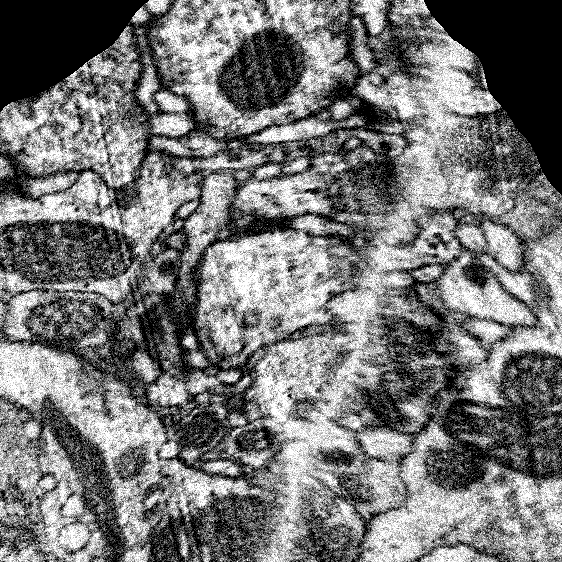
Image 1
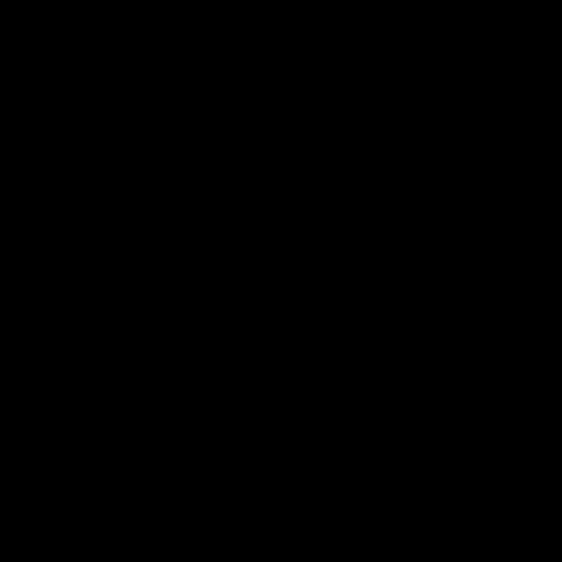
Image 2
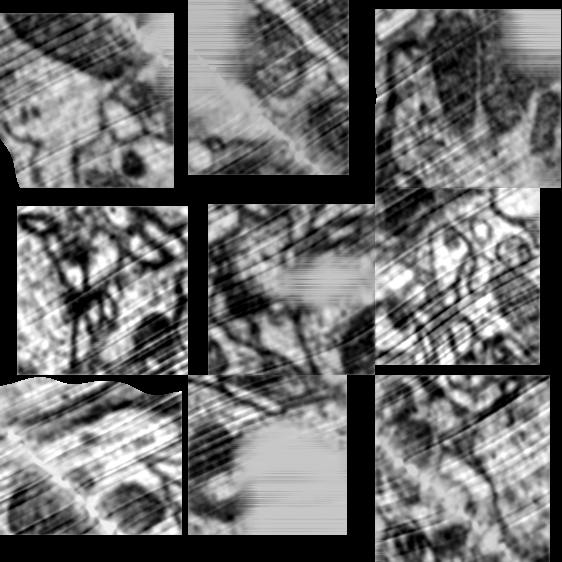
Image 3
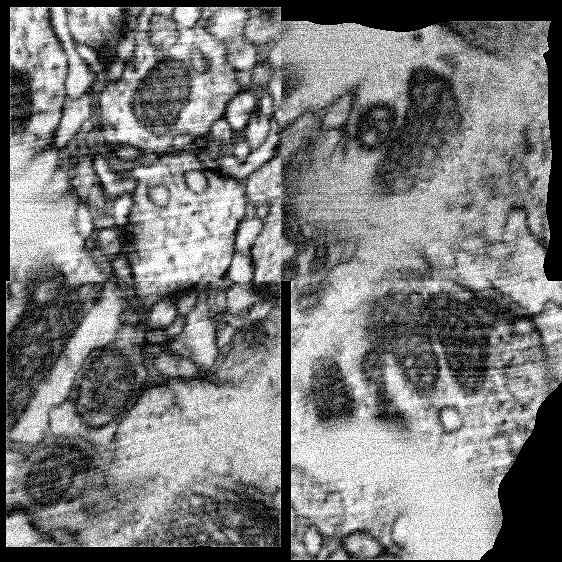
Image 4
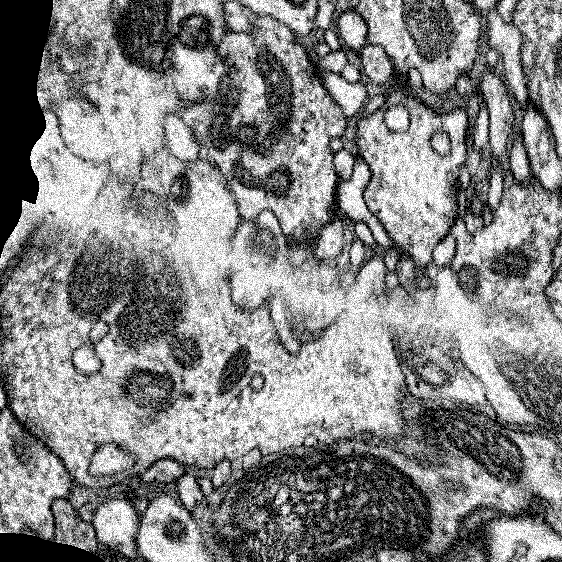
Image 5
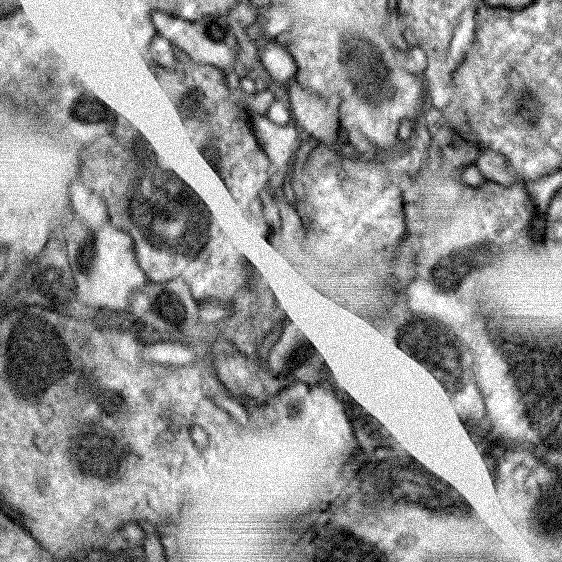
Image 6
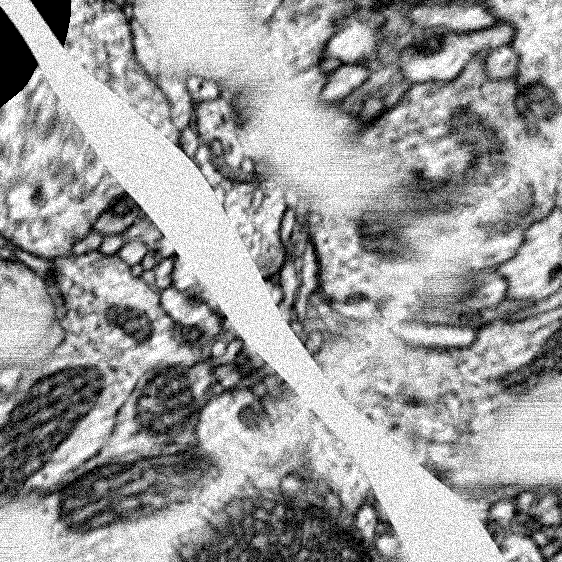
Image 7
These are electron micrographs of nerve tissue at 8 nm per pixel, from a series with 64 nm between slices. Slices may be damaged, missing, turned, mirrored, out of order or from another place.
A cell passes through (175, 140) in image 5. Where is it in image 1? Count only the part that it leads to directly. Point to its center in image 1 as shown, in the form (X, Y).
(383, 444)

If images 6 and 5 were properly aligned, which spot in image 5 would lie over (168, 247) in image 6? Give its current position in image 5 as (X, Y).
(257, 182)

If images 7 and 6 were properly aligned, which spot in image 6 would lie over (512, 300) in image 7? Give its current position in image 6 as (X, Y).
(117, 311)

